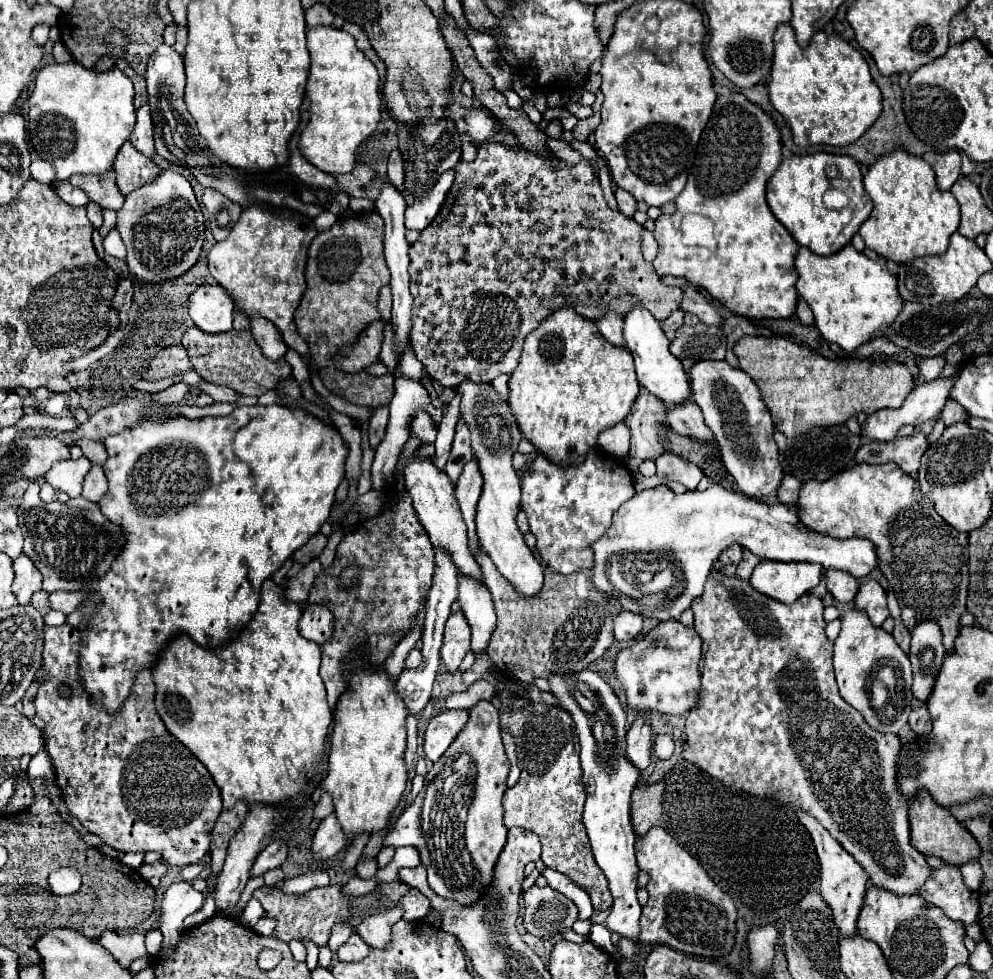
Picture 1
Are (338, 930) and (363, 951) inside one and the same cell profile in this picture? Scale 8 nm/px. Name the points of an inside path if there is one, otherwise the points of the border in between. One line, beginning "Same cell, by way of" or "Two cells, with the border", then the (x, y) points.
Two cells, with the border (335, 952), (341, 945), (343, 945), (343, 943), (347, 942), (347, 939), (349, 939), (349, 937), (351, 937), (351, 935), (355, 931)

